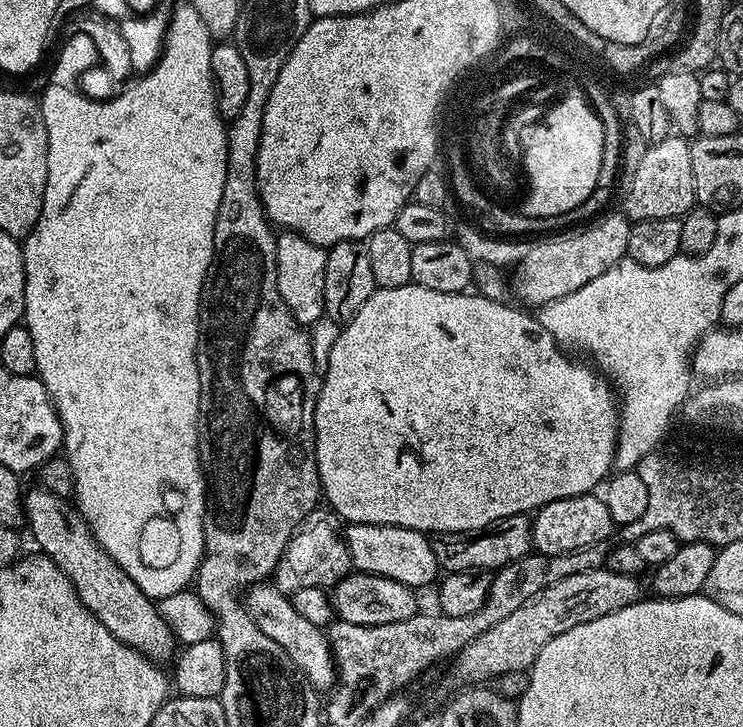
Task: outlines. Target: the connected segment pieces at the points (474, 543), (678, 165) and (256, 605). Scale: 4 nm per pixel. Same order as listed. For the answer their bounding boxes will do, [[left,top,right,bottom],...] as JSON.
[[431,514,533,573],[623,134,697,221],[243,582,336,689]]

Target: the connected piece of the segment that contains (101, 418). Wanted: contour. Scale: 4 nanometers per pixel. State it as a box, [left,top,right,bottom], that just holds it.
[22,2,228,598]

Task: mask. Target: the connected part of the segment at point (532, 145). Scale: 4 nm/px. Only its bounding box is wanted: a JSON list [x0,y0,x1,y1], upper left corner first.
[524,94,604,217]

